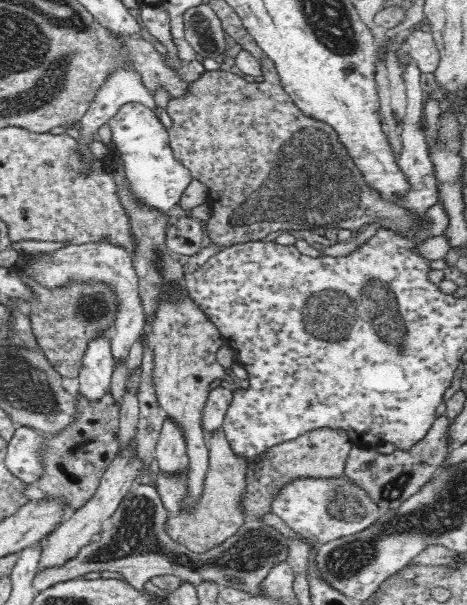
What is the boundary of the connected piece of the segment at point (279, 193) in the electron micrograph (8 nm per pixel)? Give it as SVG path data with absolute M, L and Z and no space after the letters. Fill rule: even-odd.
M272 60L267 61L267 66L265 69L265 76L262 82L247 82L244 77L227 71L204 71L200 77L186 86L186 92L182 96L176 96L176 98L171 98L165 111L170 115L170 121L172 121L172 126L168 129L170 136L170 145L173 150L174 157L183 165L186 166L187 170L190 170L193 178L200 180L207 186L209 190L208 203L210 210L212 211L208 220L206 220L206 234L210 238L210 243L222 247L226 247L244 244L247 242L262 241L262 239L270 232L276 232L278 230L285 231L295 231L295 230L310 230L311 228L331 228L331 227L341 227L346 230L357 231L362 230L362 226L370 224L371 222L377 222L382 226L390 226L393 230L397 230L400 234L405 234L405 236L415 236L415 238L427 239L431 236L440 236L448 228L450 224L450 217L448 216L448 211L444 209L444 205L439 203L438 205L432 206L425 216L429 218L431 222L431 227L429 229L422 229L421 231L416 231L412 224L414 224L414 219L412 215L406 210L396 206L394 202L385 202L380 196L378 191L374 191L372 187L365 181L364 175L360 173L360 170L354 161L352 161L352 156L348 153L348 150L338 139L338 134L330 127L326 125L325 122L321 120L316 120L307 114L304 114L298 105L291 99L291 96L284 90L282 86L281 79L275 68L275 62Z

